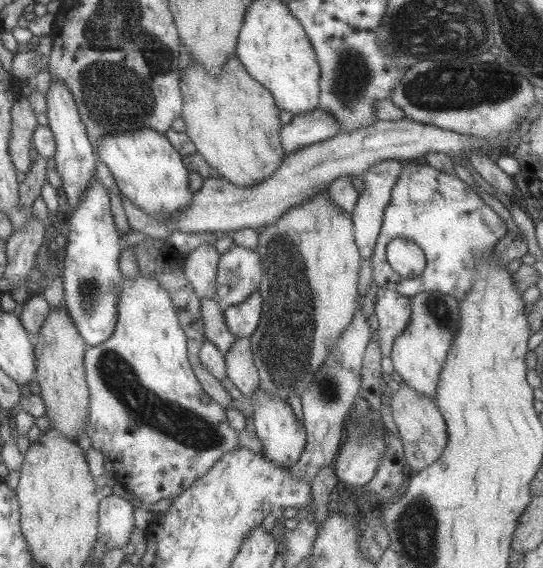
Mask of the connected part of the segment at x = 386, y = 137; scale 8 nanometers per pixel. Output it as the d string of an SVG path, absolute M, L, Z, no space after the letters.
M409 118L395 121L377 120L374 124L353 133L335 134L328 140L311 144L293 153L285 154L279 167L271 176L248 188L236 188L223 178L207 178L200 190L193 193L189 203L170 222L164 222L171 230L193 234L213 232L216 234L236 231L240 228L259 228L272 225L287 209L300 205L311 196L325 191L329 184L345 176L362 176L369 167L381 160L404 162L425 157L429 152L439 152L452 157L453 153L468 148L493 149L488 141L475 139L471 135L442 130L420 124Z

